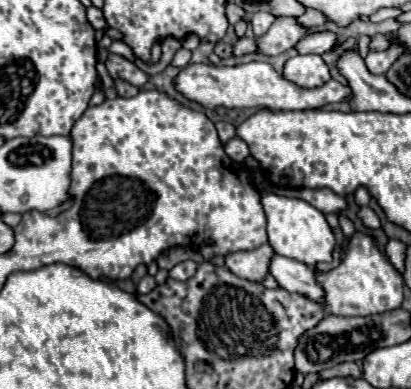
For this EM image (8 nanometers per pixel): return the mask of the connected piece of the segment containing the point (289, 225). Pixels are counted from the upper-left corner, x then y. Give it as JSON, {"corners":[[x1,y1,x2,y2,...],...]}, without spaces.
{"corners":[[262,193,262,205,268,219,268,243,278,255,296,259,308,267,314,267,320,261,324,263,332,261,336,237,330,225,326,223,326,217,322,211,318,211,316,207,312,207,302,199,280,197,274,193]]}

